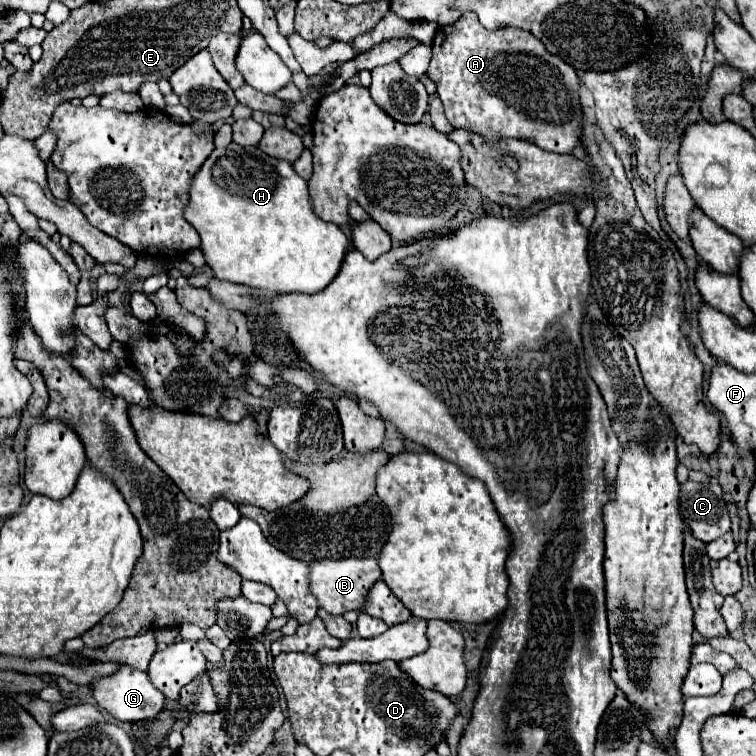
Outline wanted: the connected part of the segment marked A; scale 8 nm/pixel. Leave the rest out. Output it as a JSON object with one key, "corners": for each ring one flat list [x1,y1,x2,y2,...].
{"corners":[[474,12,462,14,454,24,442,26,432,42,432,60,428,78,436,82,438,96,444,104,446,118,454,128,468,128,480,134,486,144,496,146,504,138,526,140,542,150,568,154,582,136,580,78,562,58,550,54,544,44,522,28,486,30]]}

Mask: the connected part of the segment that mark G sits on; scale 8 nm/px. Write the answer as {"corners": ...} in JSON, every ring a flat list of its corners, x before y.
{"corners":[[122,666,110,678,94,680,92,688,94,688,94,700,100,704,100,708,104,708,106,712,110,712,114,718,122,722,138,722,138,720,152,718,162,710,164,700,166,700,164,694,154,684,150,684,148,674,132,666]]}

